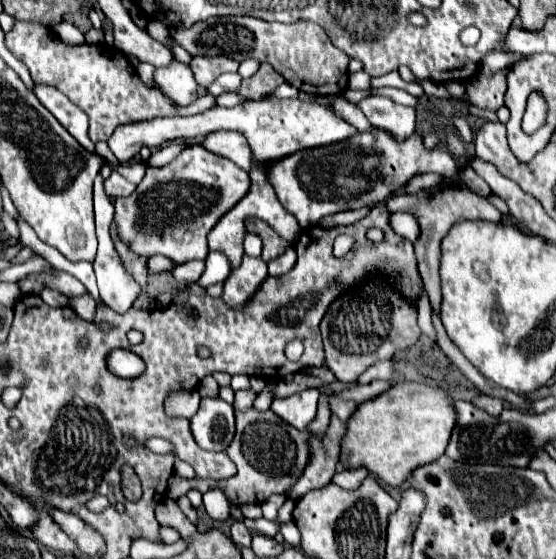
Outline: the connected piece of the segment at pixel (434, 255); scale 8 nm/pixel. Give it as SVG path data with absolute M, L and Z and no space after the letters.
M438 185L434 189L422 189L414 195L394 195L386 201L386 207L390 213L398 213L398 211L406 211L410 213L418 225L420 225L420 237L414 243L414 251L416 251L416 259L418 259L418 271L420 277L424 281L424 287L430 295L430 305L438 311L440 309L440 277L438 277L438 257L440 257L440 241L442 237L450 231L450 227L460 221L460 219L486 219L486 221L500 221L502 213L490 205L484 197L472 193L466 185Z

